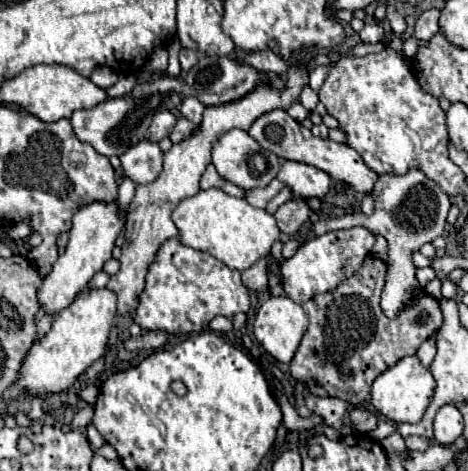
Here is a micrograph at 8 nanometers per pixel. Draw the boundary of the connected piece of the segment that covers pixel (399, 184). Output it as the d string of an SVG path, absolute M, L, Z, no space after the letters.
M409 169L403 175L389 175L383 173L375 187L373 187L373 199L375 199L375 211L373 215L329 215L319 217L317 223L308 228L307 239L313 239L317 235L337 231L337 229L349 229L353 225L369 227L375 235L383 235L389 243L389 257L387 257L387 283L381 297L381 309L387 317L395 317L397 311L407 303L411 291L419 291L419 283L415 279L415 267L411 263L411 253L419 251L423 243L433 241L443 233L443 227L447 223L447 213L451 209L451 201L437 187L435 181L425 177L421 169Z

